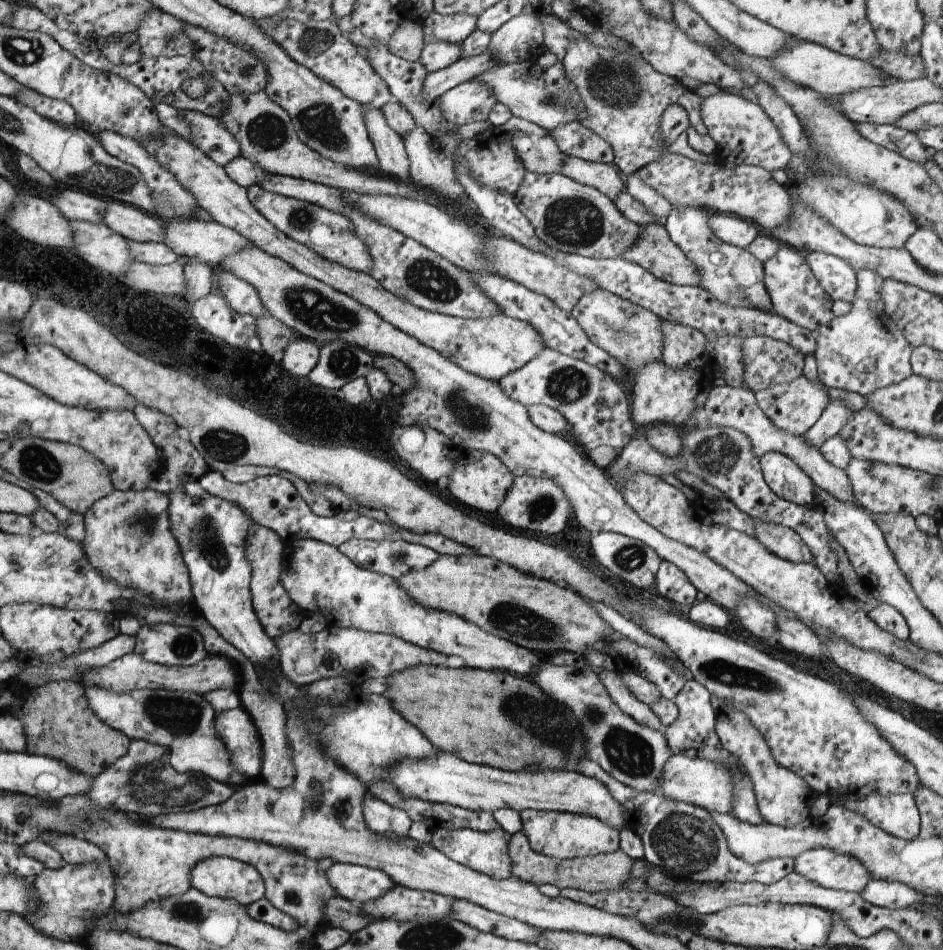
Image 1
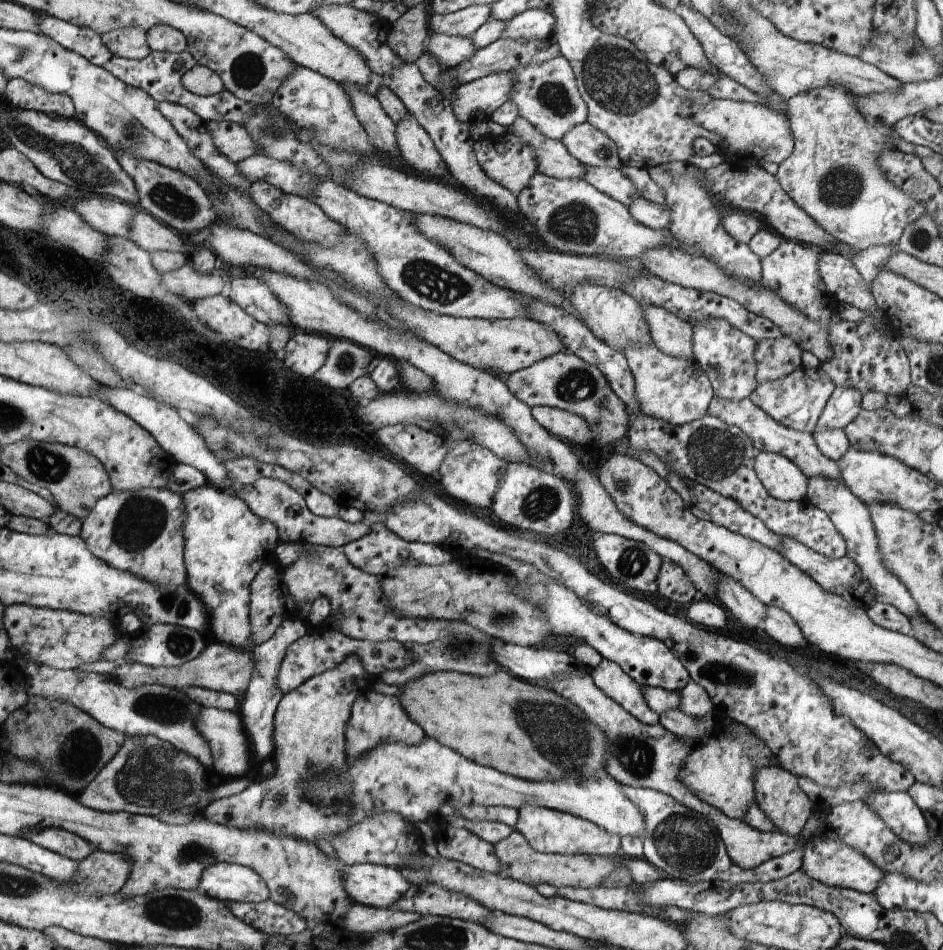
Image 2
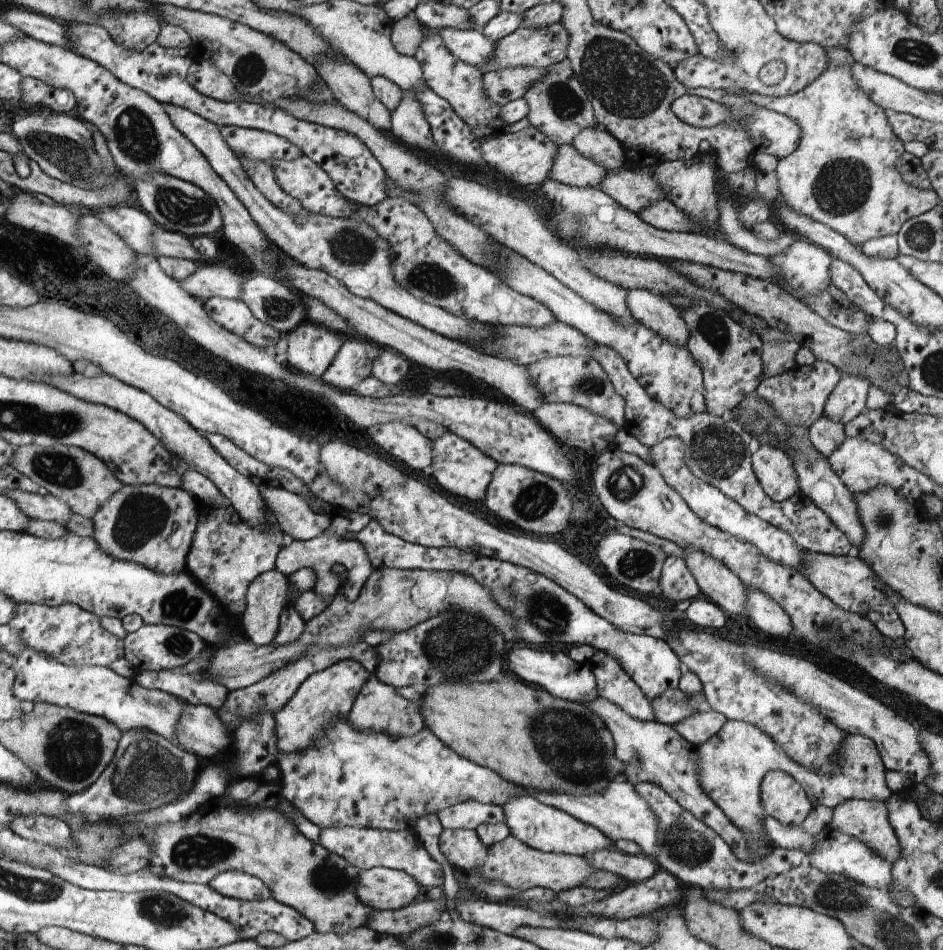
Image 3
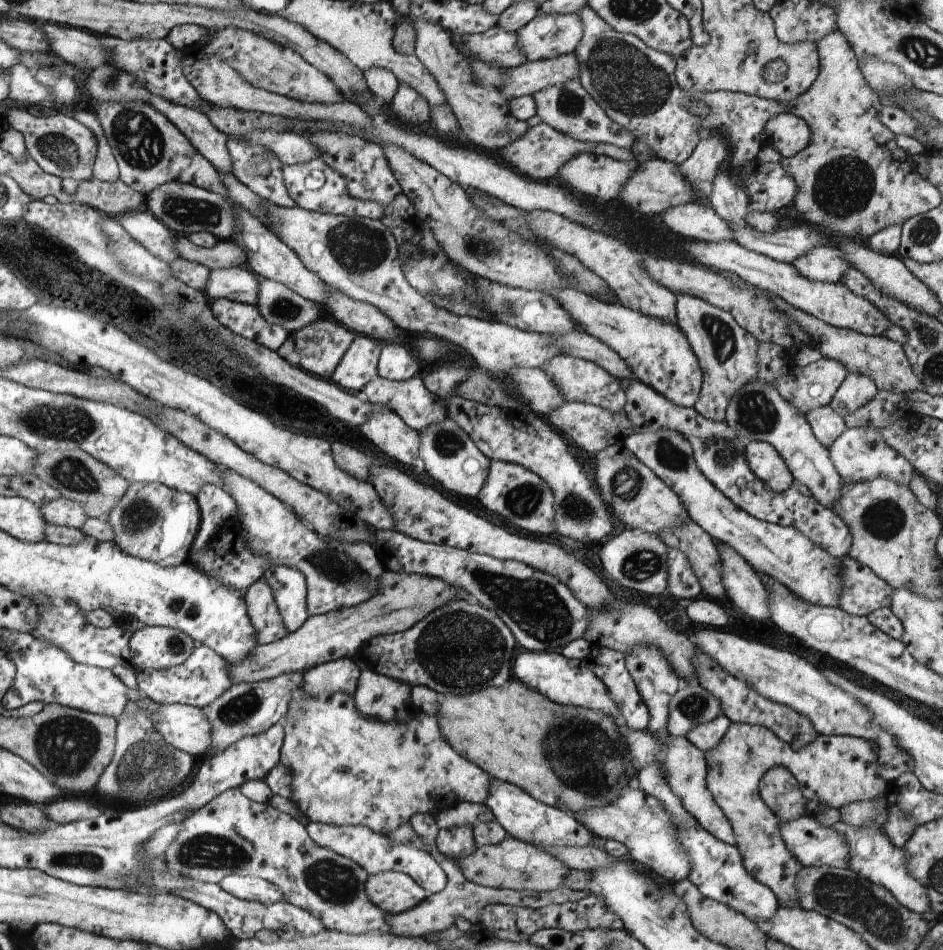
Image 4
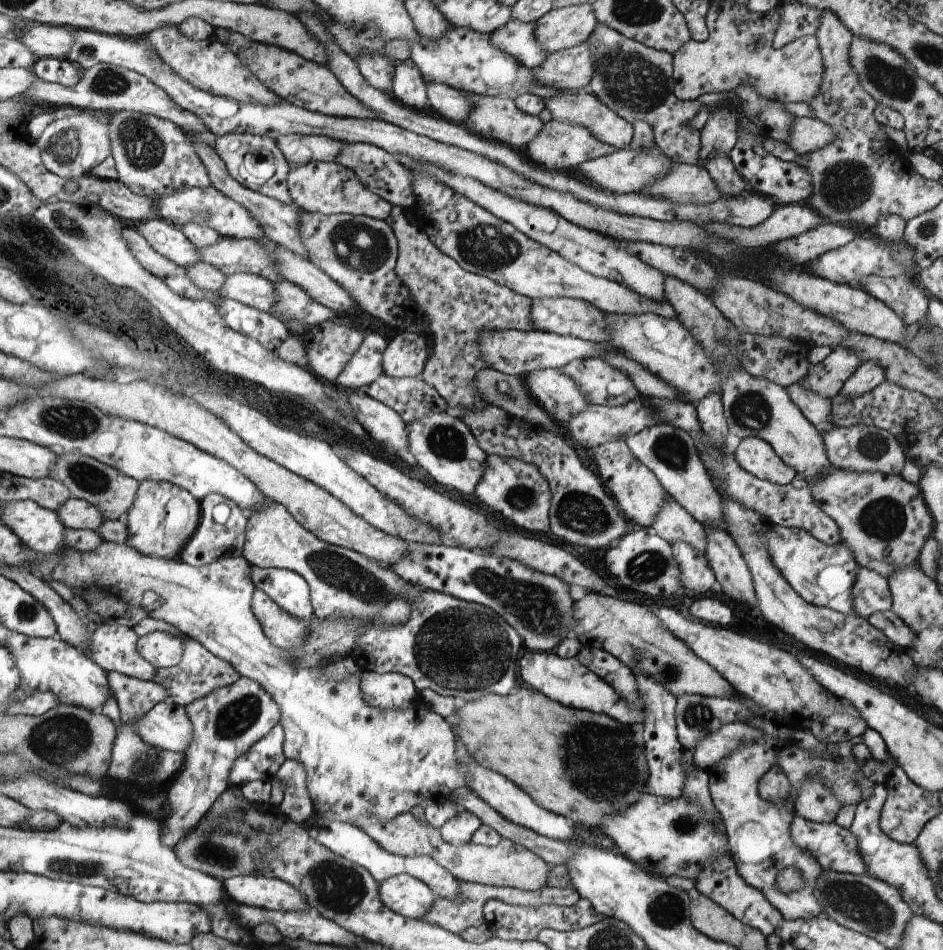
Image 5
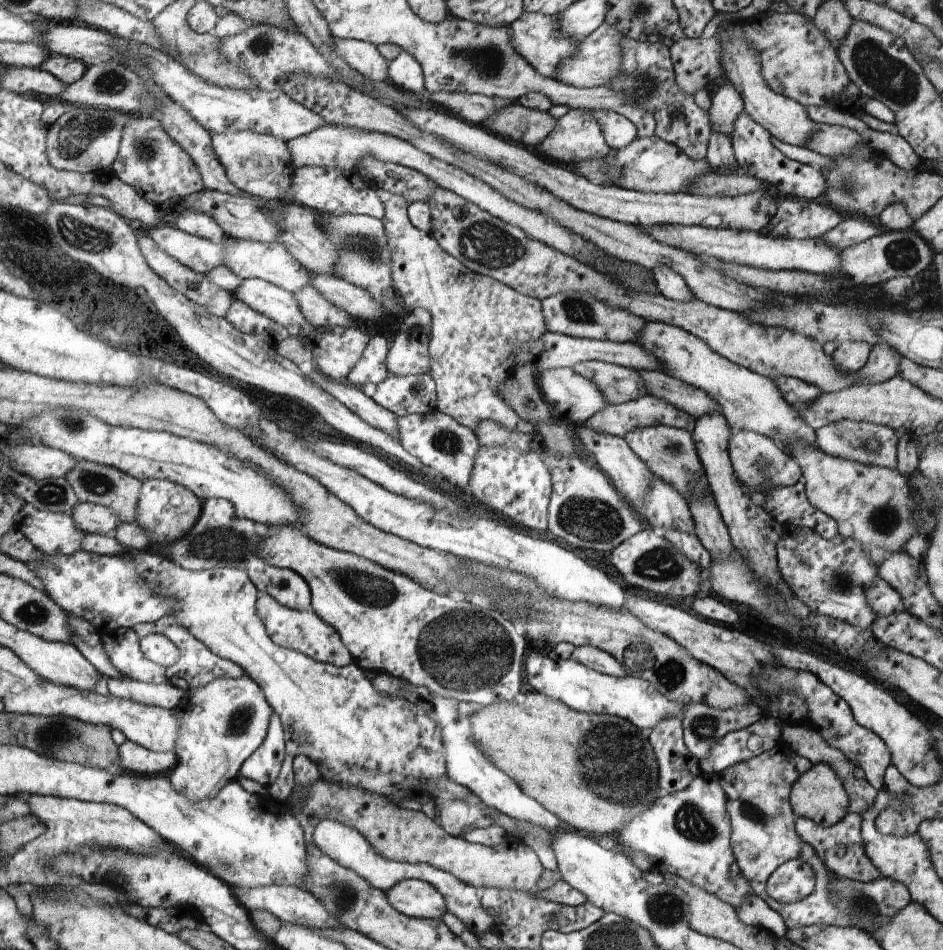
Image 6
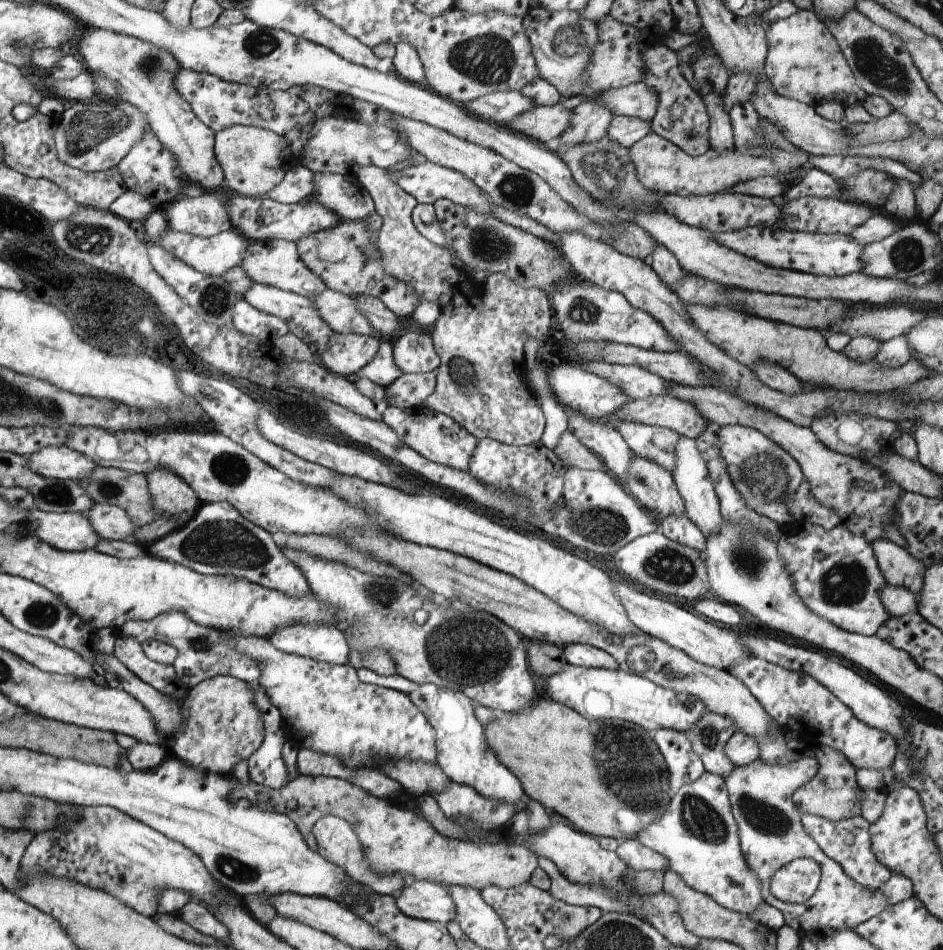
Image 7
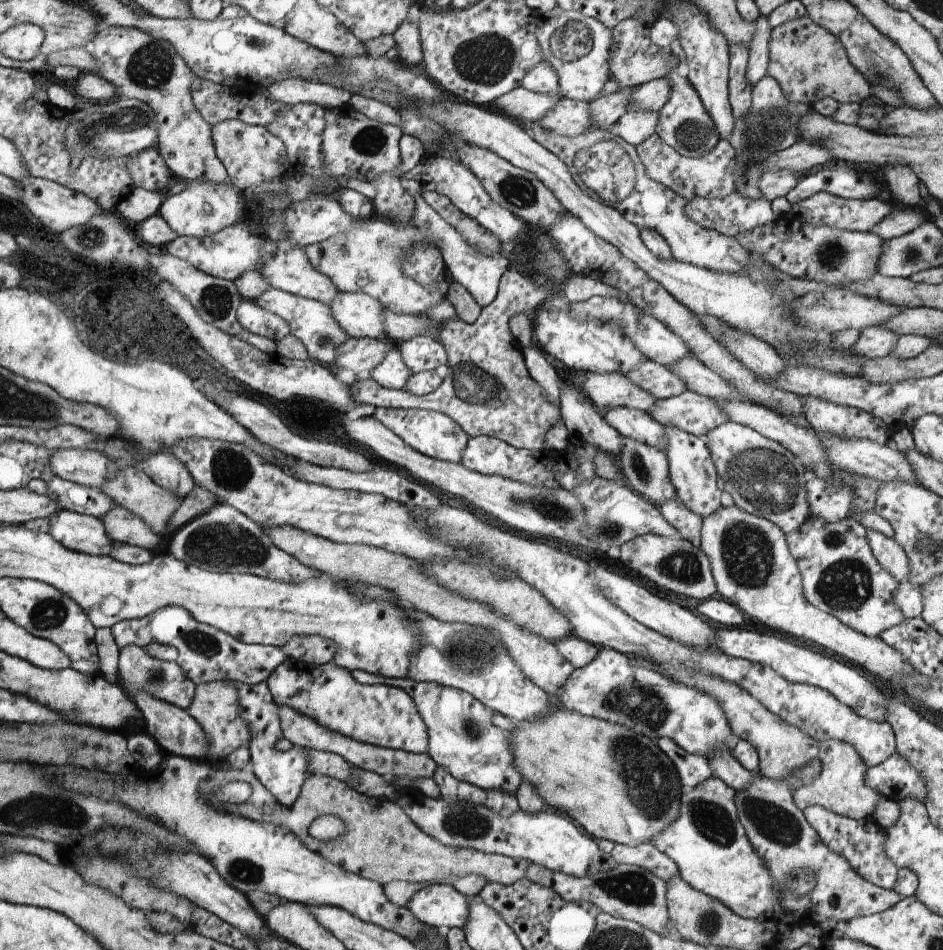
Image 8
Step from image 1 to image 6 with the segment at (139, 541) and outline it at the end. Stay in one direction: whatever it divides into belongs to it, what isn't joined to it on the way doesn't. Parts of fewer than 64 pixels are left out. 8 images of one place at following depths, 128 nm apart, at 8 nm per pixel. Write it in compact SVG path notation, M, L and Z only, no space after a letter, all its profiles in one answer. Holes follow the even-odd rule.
M148 479L141 484L135 522L150 535L149 547L161 548L183 537L194 526L201 511L201 500L185 487L169 479Z

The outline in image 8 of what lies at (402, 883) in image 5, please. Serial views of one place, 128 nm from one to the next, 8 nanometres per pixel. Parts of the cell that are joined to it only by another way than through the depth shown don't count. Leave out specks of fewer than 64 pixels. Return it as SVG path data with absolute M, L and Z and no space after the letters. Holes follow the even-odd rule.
M434 883L419 890L406 906L415 918L437 930L463 929L471 906L468 898L450 885Z

